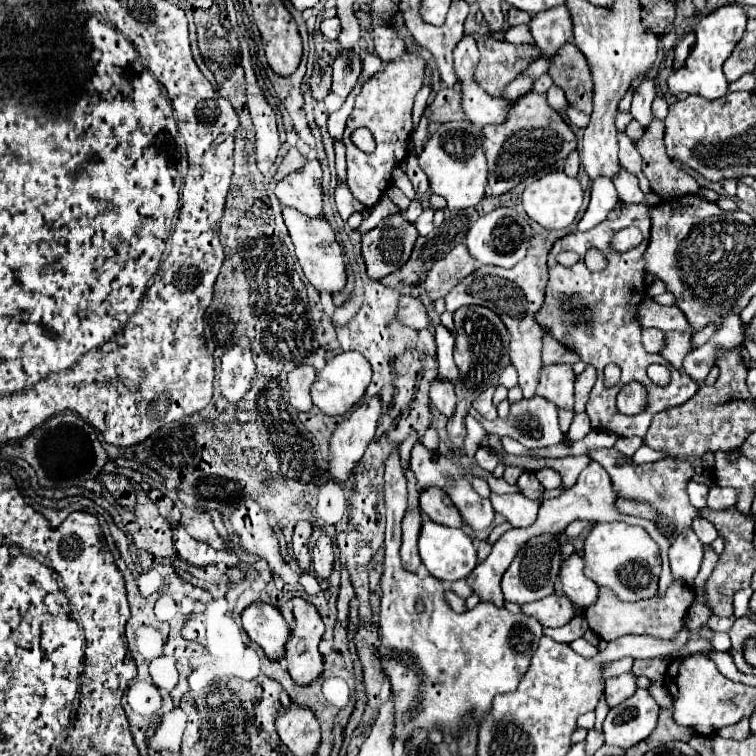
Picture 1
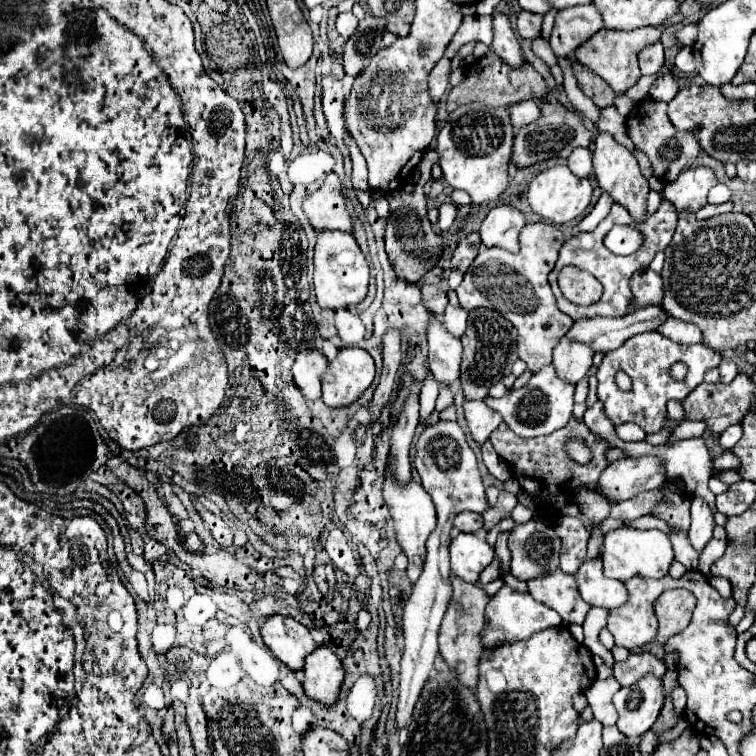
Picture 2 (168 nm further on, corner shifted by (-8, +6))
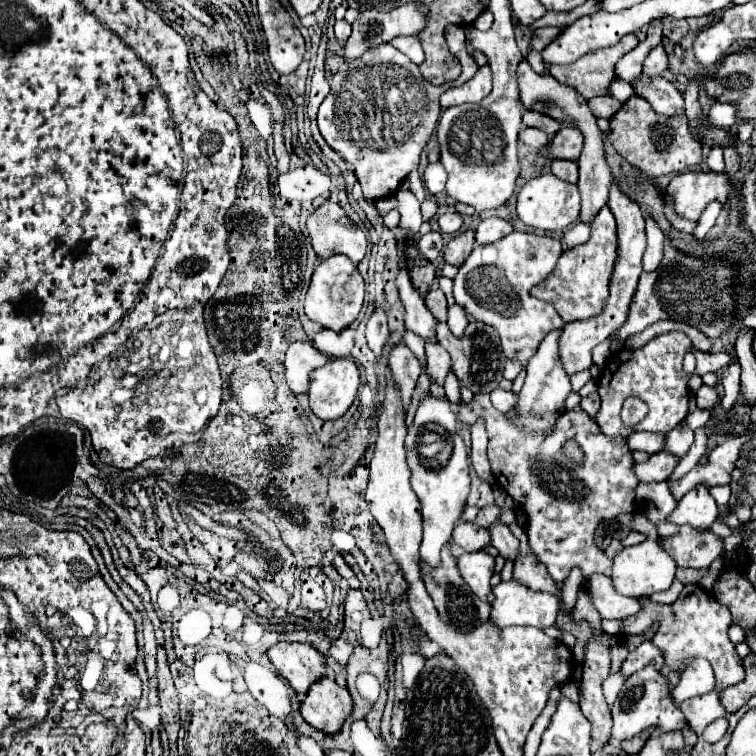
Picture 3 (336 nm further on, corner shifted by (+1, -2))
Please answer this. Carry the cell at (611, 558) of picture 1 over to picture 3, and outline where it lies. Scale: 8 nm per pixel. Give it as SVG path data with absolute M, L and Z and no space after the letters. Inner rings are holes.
M646 539L640 545L626 547L622 553L618 553L614 557L612 583L614 583L616 591L620 591L626 597L648 599L656 591L666 591L674 581L674 573L676 573L674 559L670 555L666 555L666 551L656 543L656 539Z

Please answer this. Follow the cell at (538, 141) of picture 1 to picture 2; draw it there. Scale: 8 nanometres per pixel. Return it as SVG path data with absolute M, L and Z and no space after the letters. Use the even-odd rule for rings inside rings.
M553 95L539 97L537 105L541 109L539 119L525 125L523 129L519 129L515 139L513 139L511 163L517 169L531 167L533 163L541 163L541 161L547 161L551 157L569 157L575 147L589 147L589 143L591 143L591 133L583 125L581 117L575 111L569 111L567 107L563 107Z

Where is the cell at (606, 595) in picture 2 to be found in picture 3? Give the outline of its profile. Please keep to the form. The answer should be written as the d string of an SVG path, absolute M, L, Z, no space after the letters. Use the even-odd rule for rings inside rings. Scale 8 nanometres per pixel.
M592 575L586 583L588 593L592 597L594 607L598 609L598 613L604 619L626 619L636 615L642 605L638 603L638 599L630 599L620 595L614 585L612 579L606 575Z

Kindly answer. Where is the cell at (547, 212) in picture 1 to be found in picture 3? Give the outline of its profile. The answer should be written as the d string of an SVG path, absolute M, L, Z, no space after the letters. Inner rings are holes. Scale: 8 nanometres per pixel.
M550 173L530 179L518 193L518 217L524 225L544 231L564 231L580 215L580 193L576 185L570 185Z

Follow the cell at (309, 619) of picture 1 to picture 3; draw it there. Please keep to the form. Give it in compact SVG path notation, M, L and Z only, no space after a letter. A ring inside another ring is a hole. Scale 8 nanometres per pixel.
M320 679L300 705L300 713L308 725L314 729L334 735L342 729L344 721L352 715L354 703L346 689L342 689L334 679Z

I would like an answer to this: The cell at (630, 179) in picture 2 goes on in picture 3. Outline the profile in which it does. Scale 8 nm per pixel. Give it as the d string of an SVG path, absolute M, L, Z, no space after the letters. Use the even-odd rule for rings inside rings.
M612 183L608 207L618 223L618 257L616 257L616 265L614 265L614 271L610 277L610 295L602 307L600 315L564 325L564 333L560 339L560 359L562 359L564 371L568 371L568 375L574 375L578 371L592 367L592 349L598 343L602 343L606 337L612 337L618 327L622 327L622 323L626 321L628 309L630 309L630 299L634 297L634 289L638 285L638 277L642 273L640 261L642 261L642 253L646 247L646 233L644 233L644 217L642 217L638 203L628 199L620 191L620 187L616 183Z

